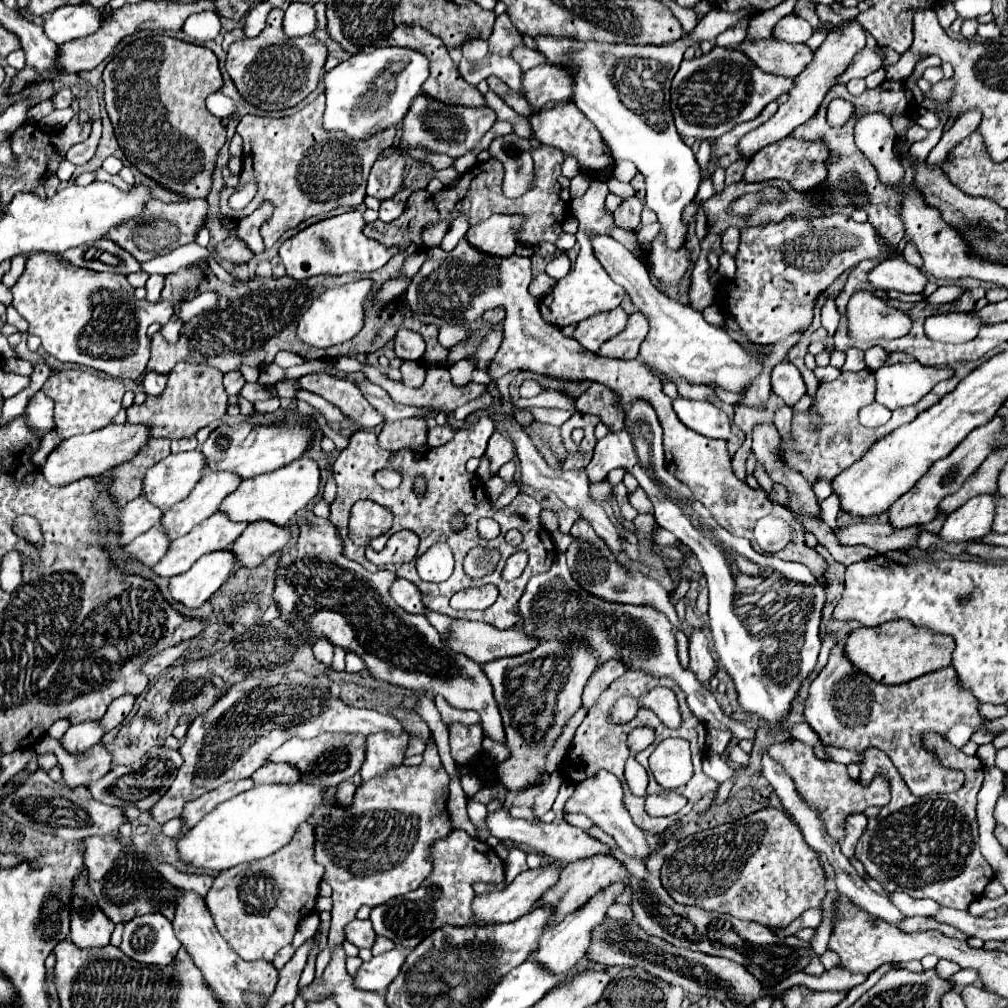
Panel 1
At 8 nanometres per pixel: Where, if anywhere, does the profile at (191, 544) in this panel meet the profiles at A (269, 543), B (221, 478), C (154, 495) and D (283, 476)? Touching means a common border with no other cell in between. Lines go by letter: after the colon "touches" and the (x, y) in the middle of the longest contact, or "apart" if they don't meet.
A: touches (238, 536)
B: touches (194, 526)
C: apart
D: touches (231, 519)

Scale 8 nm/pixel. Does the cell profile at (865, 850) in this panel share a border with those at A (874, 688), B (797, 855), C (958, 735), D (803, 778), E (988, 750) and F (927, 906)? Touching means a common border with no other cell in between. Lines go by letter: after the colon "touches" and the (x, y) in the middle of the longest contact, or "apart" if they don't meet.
A: touches (940, 765)
B: apart
C: touches (950, 743)
D: touches (885, 778)
E: touches (980, 760)
F: touches (918, 898)

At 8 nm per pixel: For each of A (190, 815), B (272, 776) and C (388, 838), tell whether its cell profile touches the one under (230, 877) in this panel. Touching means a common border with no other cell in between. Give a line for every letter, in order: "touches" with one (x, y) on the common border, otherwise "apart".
A: apart
B: apart
C: touches (313, 849)

